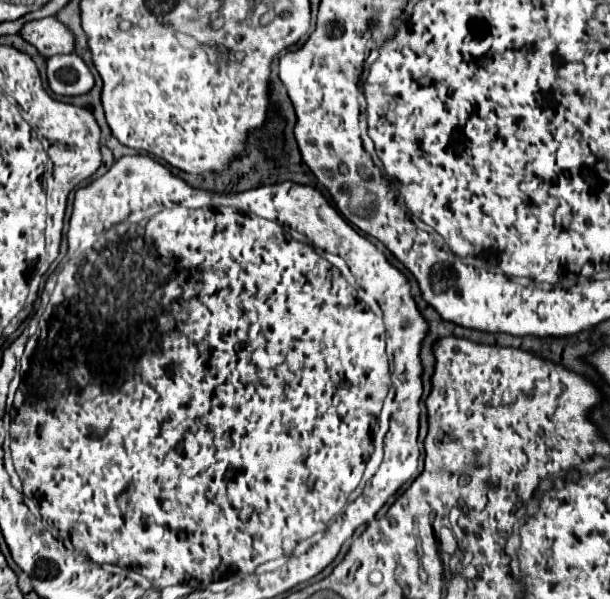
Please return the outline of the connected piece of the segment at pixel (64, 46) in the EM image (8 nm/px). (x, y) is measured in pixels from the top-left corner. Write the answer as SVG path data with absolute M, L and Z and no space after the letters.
M54 16L26 22L20 30L20 36L28 44L32 44L44 58L50 58L56 54L68 54L74 50L74 36L70 28L66 28Z

